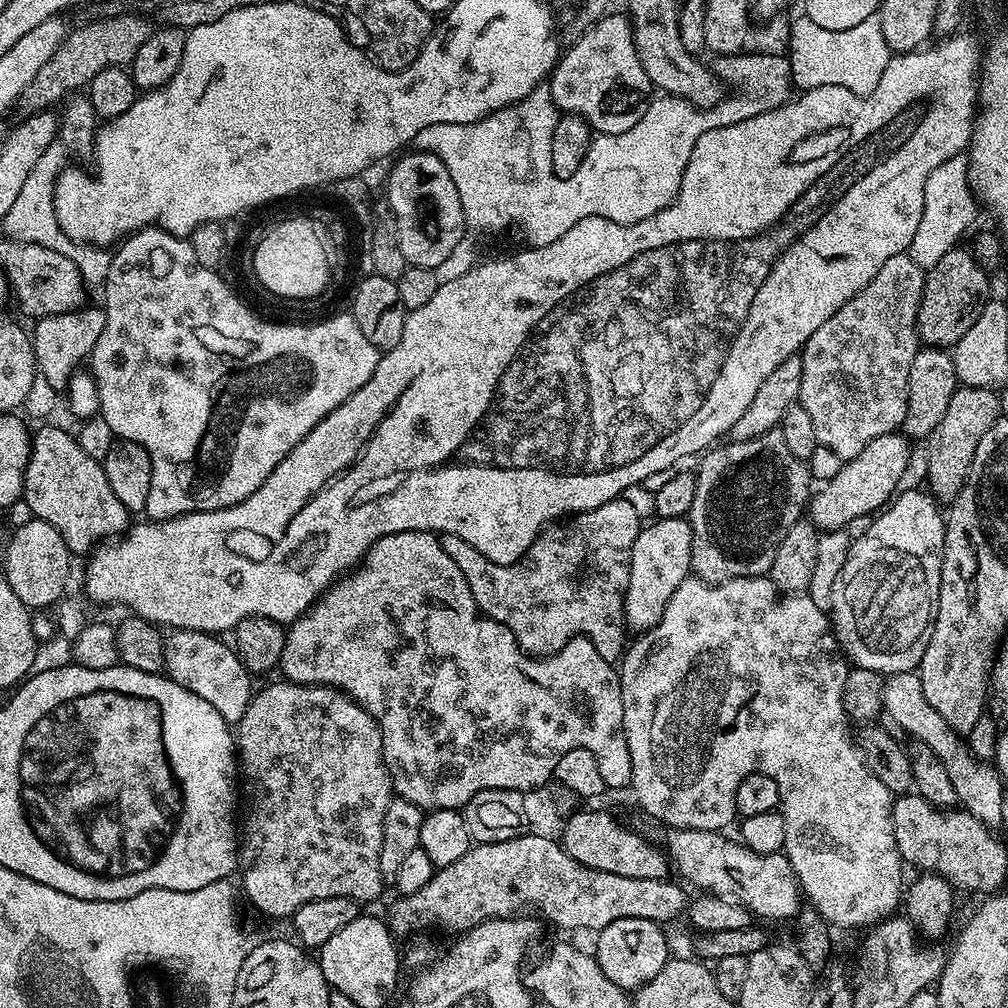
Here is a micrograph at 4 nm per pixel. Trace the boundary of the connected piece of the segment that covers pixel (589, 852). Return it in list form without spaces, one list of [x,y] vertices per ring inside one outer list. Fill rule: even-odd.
[[[577,810],[573,816],[563,821],[562,843],[570,858],[582,862],[582,866],[606,870],[606,874],[622,874],[626,878],[662,880],[669,875],[669,861],[659,847],[656,849],[650,841],[643,840],[638,833],[631,832],[624,824],[619,824],[608,812],[584,811]]]

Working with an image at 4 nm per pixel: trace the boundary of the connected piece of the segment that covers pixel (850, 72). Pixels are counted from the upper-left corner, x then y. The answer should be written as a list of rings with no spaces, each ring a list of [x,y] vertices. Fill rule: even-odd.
[[[803,14],[797,15],[790,26],[812,26],[812,42],[828,42],[828,85],[840,85],[860,96],[868,96],[878,87],[878,81],[892,57],[882,35],[879,15],[840,31],[825,30]]]

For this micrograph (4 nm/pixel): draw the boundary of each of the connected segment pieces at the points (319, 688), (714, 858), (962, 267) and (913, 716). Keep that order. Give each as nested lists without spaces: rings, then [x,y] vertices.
[[[279,682],[279,683],[280,683],[280,684],[268,684],[268,685],[266,685],[266,686],[265,686],[265,688],[264,688],[264,689],[262,689],[262,690],[261,690],[261,692],[260,692],[260,689],[259,689],[259,691],[257,691],[257,692],[256,692],[256,693],[255,693],[255,695],[253,695],[253,698],[252,698],[252,701],[250,701],[250,703],[248,703],[248,705],[247,705],[247,706],[246,706],[246,714],[242,714],[242,718],[241,718],[241,719],[240,719],[240,722],[239,722],[239,725],[238,725],[238,727],[237,727],[237,728],[236,728],[236,729],[235,729],[235,732],[234,732],[234,743],[235,743],[235,745],[236,745],[236,747],[237,747],[237,749],[238,749],[238,768],[239,768],[239,771],[240,771],[240,772],[241,772],[241,773],[242,773],[242,800],[243,800],[243,804],[242,804],[242,816],[243,816],[243,812],[244,812],[244,824],[243,824],[243,820],[242,820],[242,839],[241,839],[241,840],[240,840],[240,841],[239,841],[239,844],[238,844],[238,877],[239,877],[239,876],[240,876],[240,884],[241,884],[241,885],[240,885],[240,884],[239,884],[239,887],[240,887],[240,888],[241,888],[241,889],[242,889],[242,892],[243,892],[243,888],[242,888],[242,887],[244,887],[244,892],[245,892],[245,894],[246,894],[246,895],[248,895],[248,900],[249,900],[249,902],[250,902],[250,903],[252,903],[252,904],[253,904],[253,906],[254,906],[254,907],[256,907],[256,908],[257,908],[257,910],[258,910],[258,911],[260,911],[260,912],[261,912],[261,914],[262,914],[262,915],[264,915],[264,916],[284,916],[284,918],[290,918],[290,917],[291,917],[291,916],[292,916],[292,915],[293,915],[293,914],[295,914],[295,913],[296,913],[296,911],[298,911],[298,910],[299,910],[299,908],[301,908],[301,907],[302,907],[302,906],[306,906],[306,902],[314,902],[314,901],[315,901],[315,900],[329,900],[329,899],[330,899],[330,898],[350,898],[350,899],[351,899],[351,900],[354,900],[354,901],[357,901],[357,902],[365,902],[365,901],[364,901],[364,900],[376,900],[376,899],[378,899],[378,898],[379,898],[379,896],[380,896],[380,891],[382,891],[382,890],[383,890],[383,888],[386,888],[386,882],[385,882],[385,880],[384,880],[384,879],[383,879],[383,878],[382,878],[382,870],[378,870],[378,853],[380,853],[380,851],[381,851],[381,850],[382,850],[382,818],[386,818],[386,806],[387,806],[387,805],[388,805],[388,804],[389,804],[389,802],[390,802],[390,801],[391,801],[391,800],[392,800],[392,799],[393,799],[393,798],[394,798],[394,793],[393,793],[393,790],[392,790],[392,779],[391,779],[391,778],[390,778],[390,774],[389,774],[389,773],[388,773],[388,771],[387,771],[387,770],[386,770],[386,766],[385,766],[385,765],[384,765],[384,755],[383,755],[383,754],[382,754],[382,734],[381,734],[381,733],[380,733],[380,727],[379,727],[379,726],[378,726],[378,722],[377,722],[377,721],[376,721],[376,720],[375,720],[375,719],[374,719],[374,718],[373,718],[373,717],[372,717],[372,716],[371,716],[371,715],[370,715],[370,714],[369,714],[369,712],[367,712],[367,710],[366,710],[366,709],[365,709],[365,708],[363,708],[363,706],[361,706],[361,704],[357,704],[357,703],[356,703],[356,701],[354,701],[354,700],[351,700],[351,698],[350,698],[350,697],[349,697],[349,696],[348,696],[348,695],[347,695],[347,694],[345,694],[345,693],[344,693],[344,692],[339,692],[339,690],[338,690],[338,689],[336,689],[336,688],[329,688],[329,687],[327,687],[327,686],[325,686],[325,685],[322,685],[322,684],[293,684],[293,683],[291,683],[291,682]]]
[[[674,828],[667,834],[663,847],[671,867],[677,872],[675,875],[681,881],[689,880],[701,893],[733,901],[748,909],[753,917],[761,916],[764,920],[788,920],[801,911],[800,882],[783,851],[751,852],[743,843],[727,840],[723,831]]]
[[[957,246],[946,254],[934,267],[927,269],[920,304],[916,307],[916,334],[919,343],[933,348],[951,349],[952,345],[974,326],[978,314],[990,299],[989,273],[977,262],[967,247]]]
[[[915,671],[899,672],[887,677],[884,681],[884,707],[883,711],[904,732],[909,732],[913,741],[920,741],[929,747],[939,761],[943,761],[954,790],[957,792],[959,807],[966,810],[974,818],[987,824],[992,830],[999,829],[1002,822],[1002,806],[1006,803],[1004,796],[1005,781],[1000,779],[1000,773],[991,763],[980,764],[972,756],[967,743],[961,735],[952,728],[926,702],[926,684]]]

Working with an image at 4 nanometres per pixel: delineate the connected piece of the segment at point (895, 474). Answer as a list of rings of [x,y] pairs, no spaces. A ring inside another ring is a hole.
[[[899,431],[874,438],[874,442],[870,442],[862,454],[853,460],[845,460],[842,470],[826,481],[820,493],[817,491],[811,497],[812,523],[824,532],[834,532],[842,530],[854,518],[879,513],[897,495],[899,480],[906,471],[911,452],[909,441]]]

